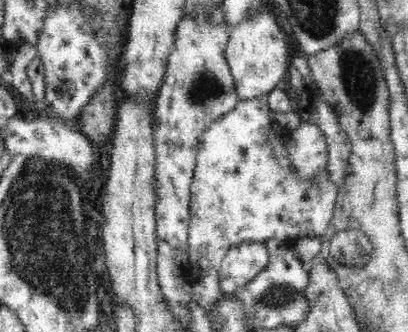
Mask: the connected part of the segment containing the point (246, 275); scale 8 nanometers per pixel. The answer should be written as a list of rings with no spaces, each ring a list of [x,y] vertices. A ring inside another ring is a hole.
[[[240,242],[234,244],[222,259],[219,283],[224,293],[233,293],[238,287],[254,280],[268,266],[270,250],[265,243]]]

